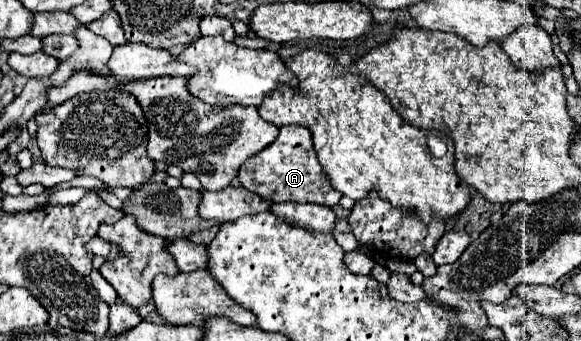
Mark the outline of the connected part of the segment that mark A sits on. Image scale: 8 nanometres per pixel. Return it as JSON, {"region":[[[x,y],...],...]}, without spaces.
{"region":[[[294,124],[282,126],[278,138],[272,144],[248,158],[240,166],[238,180],[244,188],[270,202],[312,202],[334,208],[342,198],[342,194],[330,186],[326,172],[318,162],[310,130]]]}

